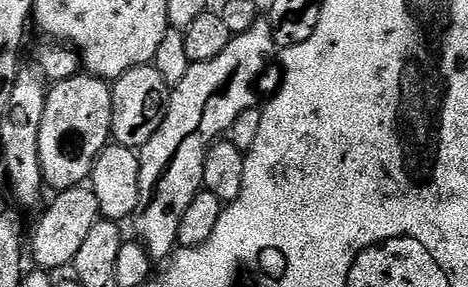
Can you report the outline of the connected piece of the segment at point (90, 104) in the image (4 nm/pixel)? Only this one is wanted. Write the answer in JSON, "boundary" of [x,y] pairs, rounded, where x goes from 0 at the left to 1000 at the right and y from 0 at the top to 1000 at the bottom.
{"boundary":[[[167,254],[156,261],[150,275],[130,275],[126,286],[111,293],[103,307],[96,334],[96,376],[92,380],[92,436],[83,449],[83,561],[88,564],[88,599],[96,620],[98,641],[107,655],[122,666],[141,666],[147,652],[175,648],[197,613],[199,578],[203,561],[212,547],[212,533],[222,512],[235,509],[237,460],[241,453],[241,307],[222,275],[207,272],[205,261],[192,261],[188,254]]]}

